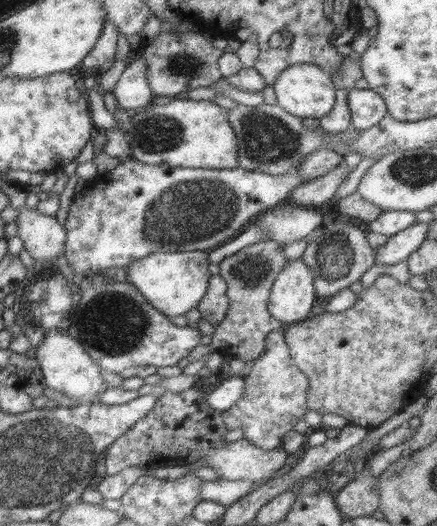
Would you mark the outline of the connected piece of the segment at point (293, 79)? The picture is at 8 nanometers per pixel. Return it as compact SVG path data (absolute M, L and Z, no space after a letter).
M297 63L289 65L274 83L278 105L286 112L300 118L319 119L325 117L336 105L336 86L328 74L317 65Z

